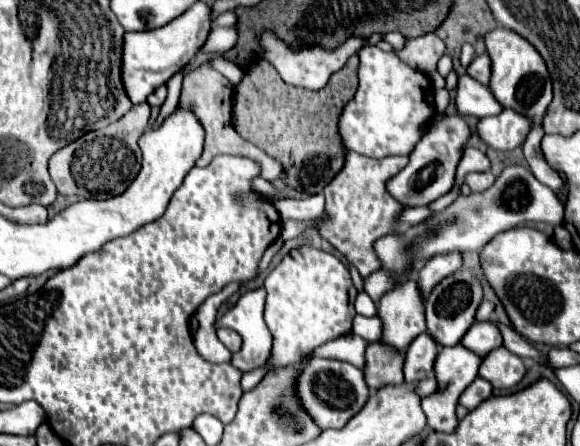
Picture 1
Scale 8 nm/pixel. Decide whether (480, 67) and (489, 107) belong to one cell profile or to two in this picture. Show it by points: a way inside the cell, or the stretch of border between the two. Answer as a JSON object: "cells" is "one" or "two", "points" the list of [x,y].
{"cells":"two","points":[[467,73],[469,76],[471,76],[471,78],[478,80],[481,84],[488,85]]}

